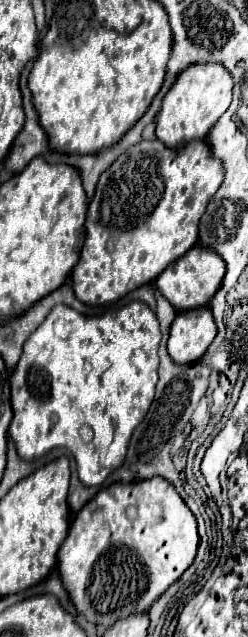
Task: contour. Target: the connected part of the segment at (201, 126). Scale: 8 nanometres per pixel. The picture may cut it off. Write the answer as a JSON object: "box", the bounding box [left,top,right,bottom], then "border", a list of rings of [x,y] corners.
{"box":[156,64,232,148],"border":[[[194,64],[186,68],[170,92],[164,96],[162,110],[156,116],[156,138],[168,148],[182,148],[192,140],[204,140],[216,120],[232,102],[232,76],[220,64]]]}

